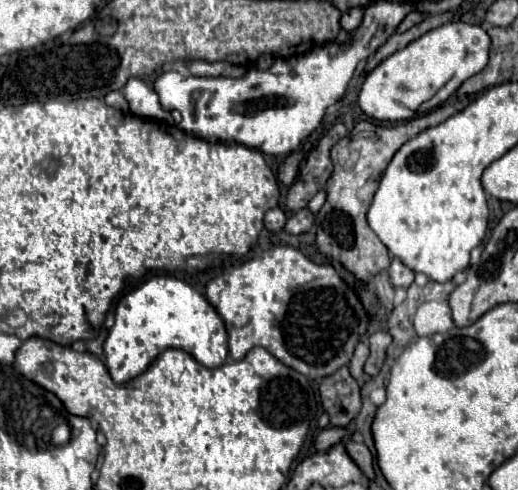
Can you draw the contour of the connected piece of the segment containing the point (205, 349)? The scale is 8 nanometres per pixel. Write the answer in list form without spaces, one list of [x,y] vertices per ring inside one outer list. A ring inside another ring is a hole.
[[[157,275],[117,301],[115,323],[103,343],[105,365],[111,379],[117,385],[123,385],[141,375],[147,365],[169,347],[183,349],[201,365],[213,369],[227,359],[227,329],[209,301],[189,283],[172,276]]]

